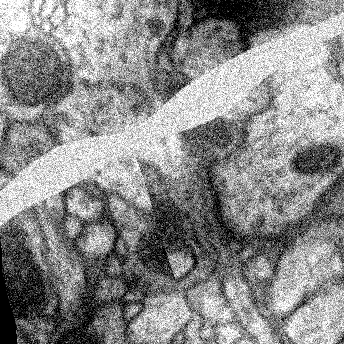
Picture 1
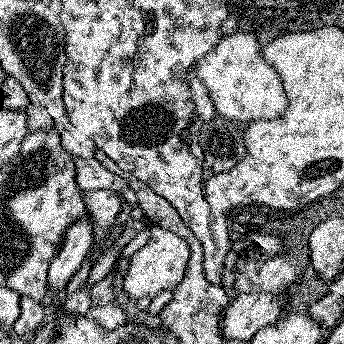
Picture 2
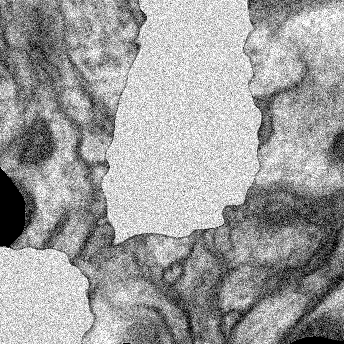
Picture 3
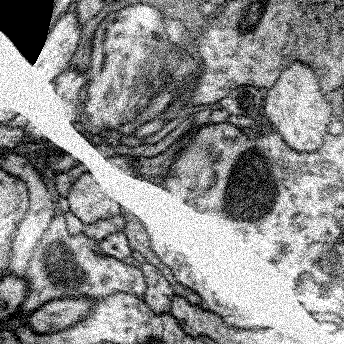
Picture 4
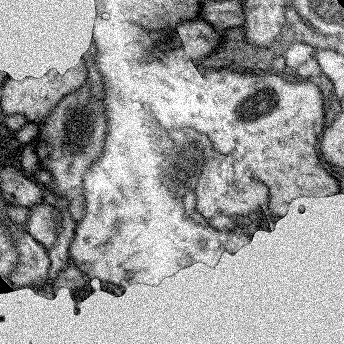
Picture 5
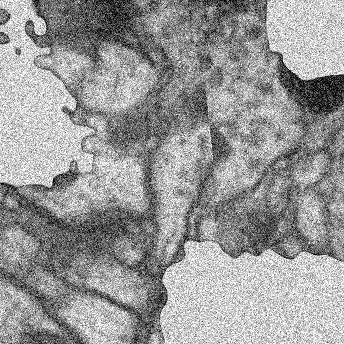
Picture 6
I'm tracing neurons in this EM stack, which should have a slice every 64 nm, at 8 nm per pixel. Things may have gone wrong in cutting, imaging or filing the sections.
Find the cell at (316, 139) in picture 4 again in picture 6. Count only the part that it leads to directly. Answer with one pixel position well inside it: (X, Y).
(121, 81)

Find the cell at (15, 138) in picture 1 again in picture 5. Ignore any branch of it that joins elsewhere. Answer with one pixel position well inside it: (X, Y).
(57, 256)

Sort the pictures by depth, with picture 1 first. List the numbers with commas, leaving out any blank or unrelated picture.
1, 5, 6, 2, 3, 4

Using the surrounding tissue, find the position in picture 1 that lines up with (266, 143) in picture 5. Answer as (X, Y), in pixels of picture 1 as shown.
(305, 119)

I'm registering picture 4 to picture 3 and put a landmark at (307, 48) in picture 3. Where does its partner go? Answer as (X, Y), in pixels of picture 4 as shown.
(310, 64)

